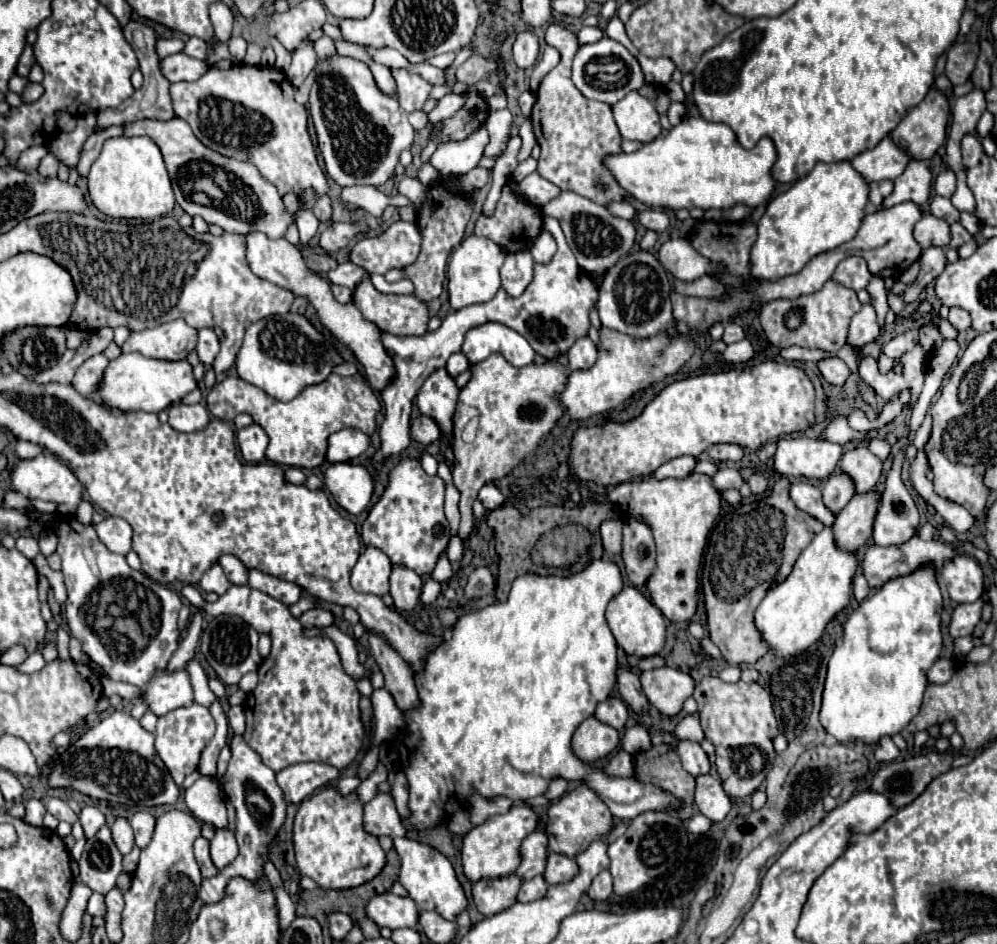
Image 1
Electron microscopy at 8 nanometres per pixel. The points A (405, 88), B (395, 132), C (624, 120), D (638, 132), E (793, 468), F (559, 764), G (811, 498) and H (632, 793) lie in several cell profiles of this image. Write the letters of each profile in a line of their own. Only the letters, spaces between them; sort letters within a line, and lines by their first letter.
A
B
C D
E
F H
G

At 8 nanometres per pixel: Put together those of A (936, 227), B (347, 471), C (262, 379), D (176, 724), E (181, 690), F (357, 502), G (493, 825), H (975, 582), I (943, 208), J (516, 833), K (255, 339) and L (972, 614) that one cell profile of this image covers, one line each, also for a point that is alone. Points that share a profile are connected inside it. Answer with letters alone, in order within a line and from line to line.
A
B F
C K
D
E
G J
H
I
L

